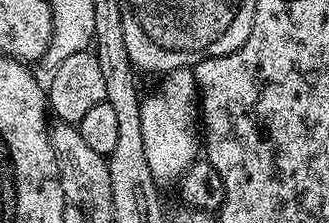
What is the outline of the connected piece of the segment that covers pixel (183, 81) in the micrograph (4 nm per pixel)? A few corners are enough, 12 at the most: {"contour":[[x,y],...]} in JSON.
{"contour":[[192,69],[141,99],[143,149],[158,184],[199,158]]}

